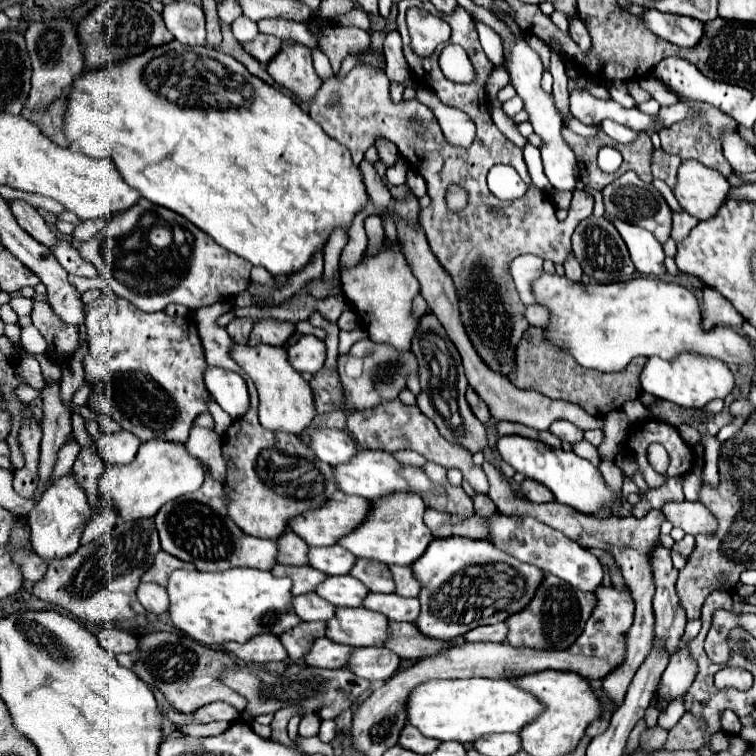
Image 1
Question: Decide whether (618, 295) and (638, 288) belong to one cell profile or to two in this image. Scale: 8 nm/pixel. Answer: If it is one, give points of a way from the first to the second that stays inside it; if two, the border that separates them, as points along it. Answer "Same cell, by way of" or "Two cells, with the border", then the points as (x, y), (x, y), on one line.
Same cell, by way of (628, 294)

